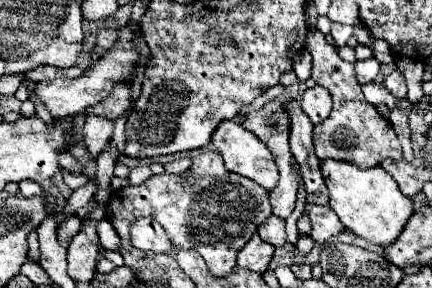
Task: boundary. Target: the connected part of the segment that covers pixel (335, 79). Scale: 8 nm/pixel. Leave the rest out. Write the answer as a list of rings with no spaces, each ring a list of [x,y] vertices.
[[[314,29],[306,37],[306,49],[312,53],[312,79],[326,87],[332,95],[332,113],[314,127],[314,147],[316,157],[320,161],[336,159],[336,161],[348,161],[354,163],[360,169],[376,167],[384,159],[402,159],[402,147],[398,141],[396,131],[392,129],[392,123],[378,113],[374,105],[370,105],[364,99],[362,85],[358,83],[354,75],[354,65],[346,63],[338,57],[338,51],[326,43],[324,33]]]

